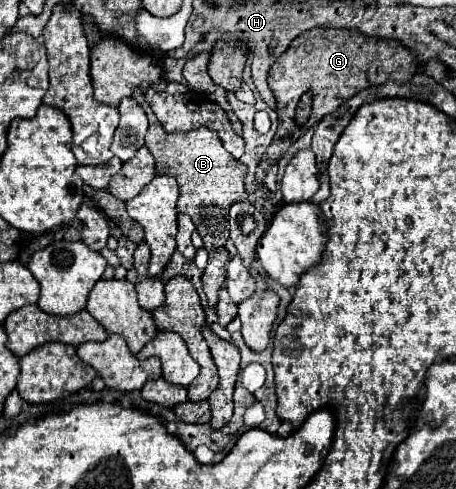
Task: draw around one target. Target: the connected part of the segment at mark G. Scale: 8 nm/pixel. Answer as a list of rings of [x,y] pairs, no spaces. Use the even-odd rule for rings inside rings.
[[[313,28],[297,36],[291,46],[271,66],[269,84],[277,98],[279,114],[279,140],[297,140],[305,126],[295,124],[295,108],[305,92],[313,92],[311,124],[317,124],[325,114],[337,110],[343,100],[353,98],[367,86],[385,84],[389,78],[397,82],[409,82],[419,70],[417,56],[405,48],[399,40],[371,38],[359,30],[345,28]]]

